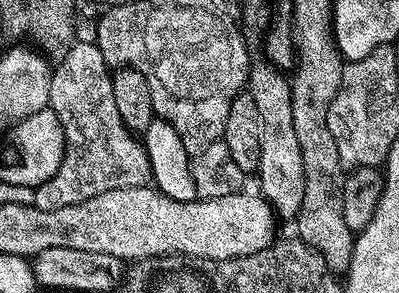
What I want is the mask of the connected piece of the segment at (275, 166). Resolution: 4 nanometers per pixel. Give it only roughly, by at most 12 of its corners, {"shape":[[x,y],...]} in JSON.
{"shape":[[268,62],[247,91],[263,121],[255,176],[282,221],[303,202],[291,84]]}

